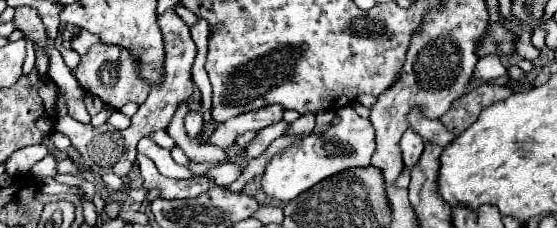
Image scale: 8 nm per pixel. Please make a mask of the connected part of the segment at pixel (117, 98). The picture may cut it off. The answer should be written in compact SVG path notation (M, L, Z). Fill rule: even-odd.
M101 41L89 47L89 53L79 61L75 69L75 77L87 93L97 95L105 105L117 107L125 105L127 101L143 103L149 95L149 83L139 77L139 63L133 59L131 51Z

